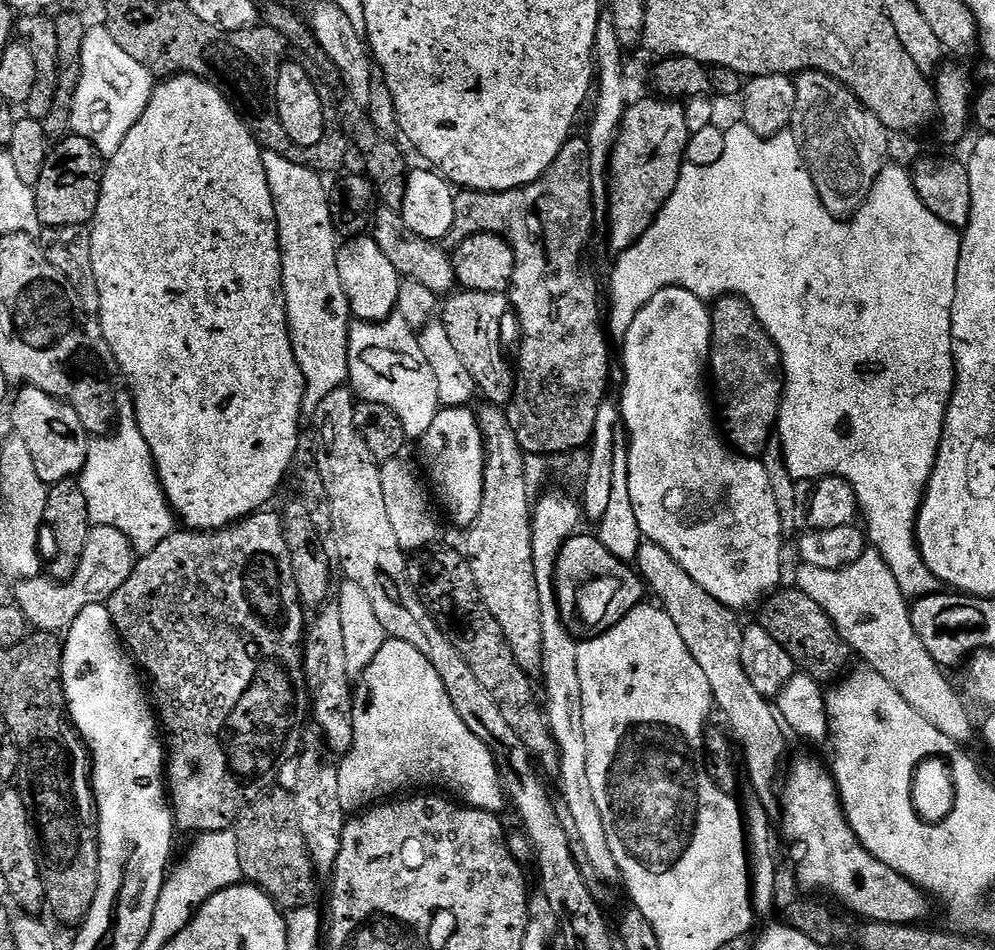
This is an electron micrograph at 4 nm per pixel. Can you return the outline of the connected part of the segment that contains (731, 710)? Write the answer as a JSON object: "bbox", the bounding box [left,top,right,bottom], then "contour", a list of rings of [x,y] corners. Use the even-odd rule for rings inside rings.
{"bbox":[634,543,788,810],"contour":[[[641,543],[634,561],[641,580],[657,596],[659,607],[678,626],[678,634],[682,634],[682,642],[686,642],[686,650],[694,654],[694,662],[702,666],[702,674],[706,674],[706,682],[710,682],[712,699],[718,712],[728,719],[726,725],[746,769],[746,780],[750,783],[750,791],[759,798],[764,807],[772,810],[778,804],[778,785],[782,780],[782,769],[785,767],[784,755],[788,752],[788,744],[784,741],[785,729],[782,727],[777,710],[754,686],[746,672],[742,670],[742,634],[744,628],[735,611],[728,608],[714,594],[706,594],[662,546]]]}

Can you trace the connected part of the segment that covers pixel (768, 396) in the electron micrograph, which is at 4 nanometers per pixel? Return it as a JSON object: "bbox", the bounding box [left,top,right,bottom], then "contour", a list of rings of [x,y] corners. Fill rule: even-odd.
{"bbox":[708,296,784,457],"contour":[[[721,296],[711,305],[710,311],[712,349],[708,363],[711,383],[712,380],[716,383],[714,400],[718,405],[723,435],[741,456],[763,457],[766,446],[777,431],[780,399],[784,396],[780,351],[762,322],[758,322],[754,310],[741,296]]]}

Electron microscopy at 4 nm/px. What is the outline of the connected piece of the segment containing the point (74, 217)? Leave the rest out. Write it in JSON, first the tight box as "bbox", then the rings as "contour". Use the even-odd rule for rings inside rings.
{"bbox":[36,134,106,228],"contour":[[[68,134],[51,145],[46,166],[42,166],[42,178],[36,183],[38,218],[44,228],[91,225],[96,218],[100,187],[106,167],[105,157],[86,138]]]}

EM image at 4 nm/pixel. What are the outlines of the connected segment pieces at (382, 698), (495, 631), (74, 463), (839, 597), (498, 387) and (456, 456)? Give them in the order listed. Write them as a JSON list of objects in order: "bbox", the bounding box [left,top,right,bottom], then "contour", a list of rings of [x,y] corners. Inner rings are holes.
[{"bbox":[336,639,506,814],"contour":[[[385,639],[382,650],[374,654],[374,662],[370,662],[370,666],[359,673],[352,693],[352,725],[352,749],[339,761],[336,770],[338,802],[342,802],[345,813],[359,814],[377,802],[387,801],[407,784],[441,784],[453,792],[451,795],[457,801],[469,808],[480,808],[483,812],[500,814],[506,808],[500,771],[496,768],[492,752],[481,740],[474,738],[466,722],[458,718],[458,712],[454,710],[450,696],[442,686],[442,678],[438,678],[434,666],[430,666],[426,657],[419,650],[414,650],[410,642]]]},{"bbox":[408,548,560,777],"contour":[[[444,548],[431,556],[431,551],[424,550],[411,557],[408,566],[408,579],[416,589],[422,606],[433,618],[440,621],[440,628],[450,638],[450,642],[466,658],[470,670],[474,670],[474,678],[484,687],[486,694],[494,698],[494,706],[498,706],[498,714],[506,718],[510,730],[522,738],[522,746],[532,755],[539,771],[545,777],[559,777],[560,751],[558,742],[554,742],[554,734],[550,734],[548,718],[544,715],[538,692],[532,689],[529,673],[514,658],[506,638],[502,634],[502,626],[490,614],[480,597],[478,582],[474,582],[474,570],[470,570],[463,551]]]},{"bbox":[11,386,90,486],"contour":[[[27,386],[21,387],[20,392],[11,401],[12,428],[18,438],[26,442],[30,455],[34,457],[34,467],[38,469],[38,478],[49,486],[64,479],[75,480],[86,466],[86,454],[90,437],[82,426],[82,418],[74,414],[74,410],[66,402],[46,394],[46,390],[38,390]]]},{"bbox":[795,550,972,745],"contour":[[[865,550],[858,562],[838,570],[822,570],[809,564],[800,564],[797,569],[795,587],[826,610],[849,649],[855,655],[857,652],[867,667],[882,674],[882,678],[886,678],[886,682],[890,682],[890,686],[894,686],[930,726],[942,730],[942,734],[954,743],[967,745],[972,736],[969,705],[959,691],[956,693],[952,689],[951,682],[944,677],[945,669],[930,658],[930,650],[922,646],[922,638],[918,638],[914,630],[909,597],[898,586],[898,578],[894,578],[880,553]]]},{"bbox":[442,290,512,406],"contour":[[[456,290],[443,301],[442,319],[446,335],[462,358],[470,378],[474,378],[479,395],[487,403],[506,406],[512,400],[510,364],[504,361],[504,319],[510,316],[510,301],[502,292],[466,292]],[[449,299],[449,300],[448,300]]]},{"bbox":[418,407,484,530],"contour":[[[441,407],[434,422],[431,423],[425,436],[418,440],[420,460],[424,463],[423,475],[428,475],[427,483],[432,483],[431,491],[437,505],[444,507],[444,512],[460,527],[466,530],[478,518],[478,510],[482,510],[482,482],[484,481],[484,439],[480,433],[480,423],[476,420],[476,412],[471,407]]]}]

